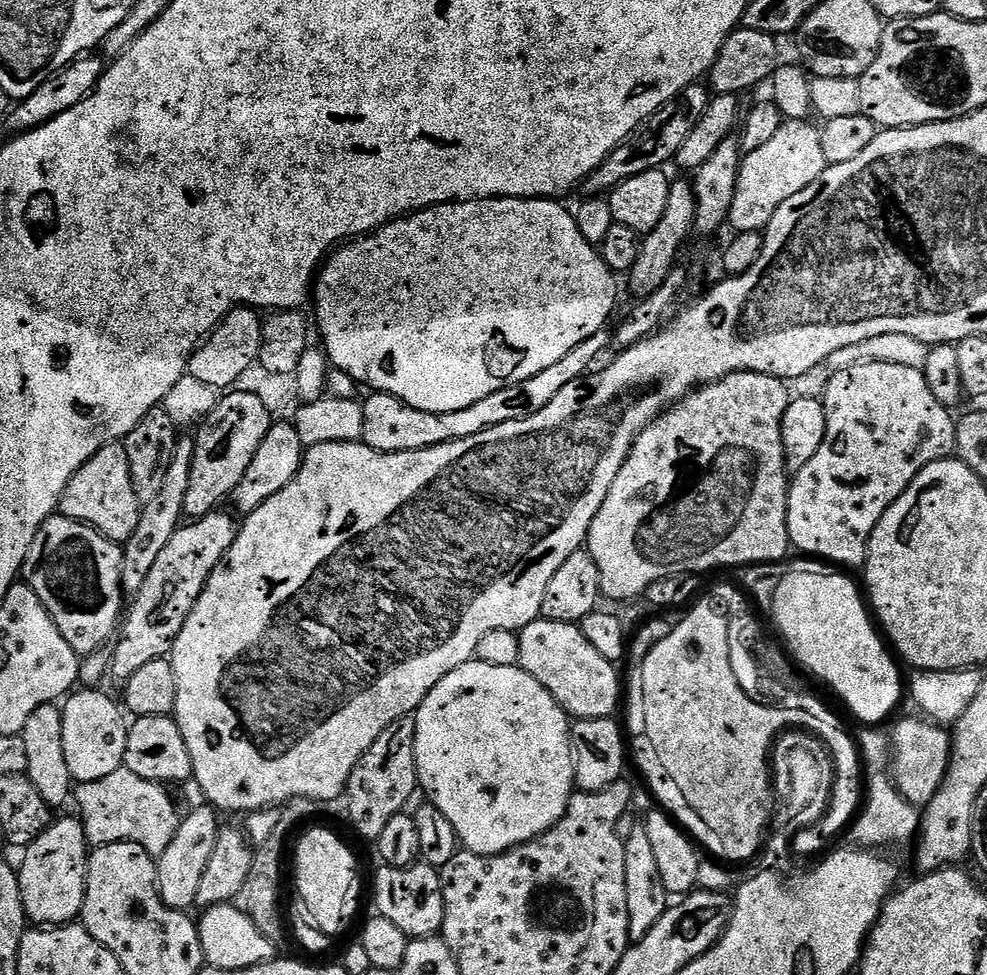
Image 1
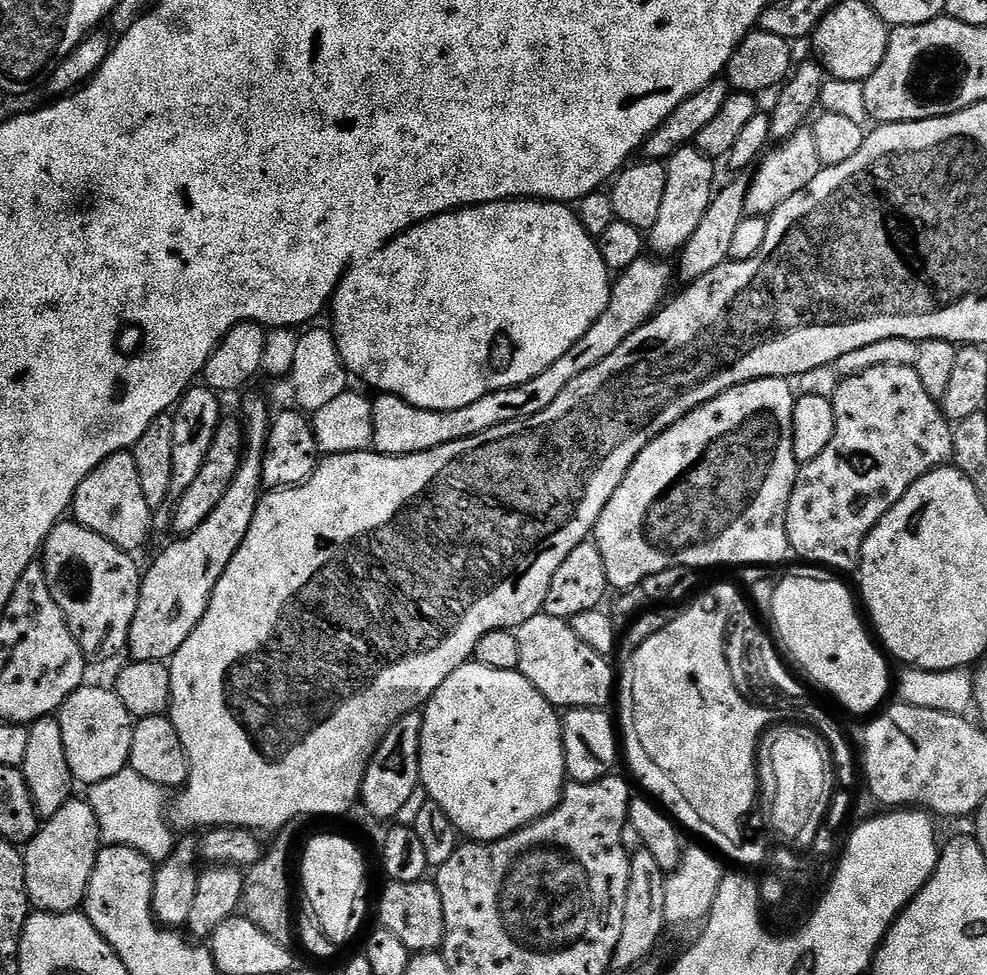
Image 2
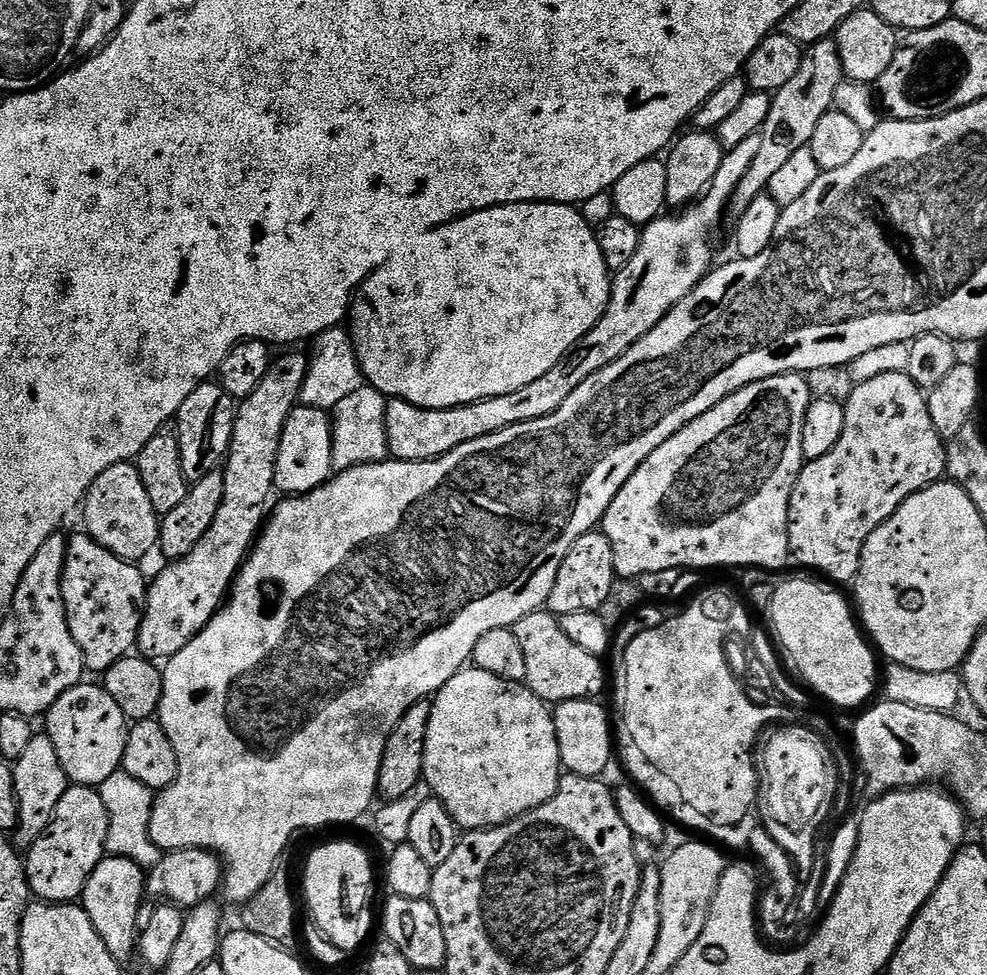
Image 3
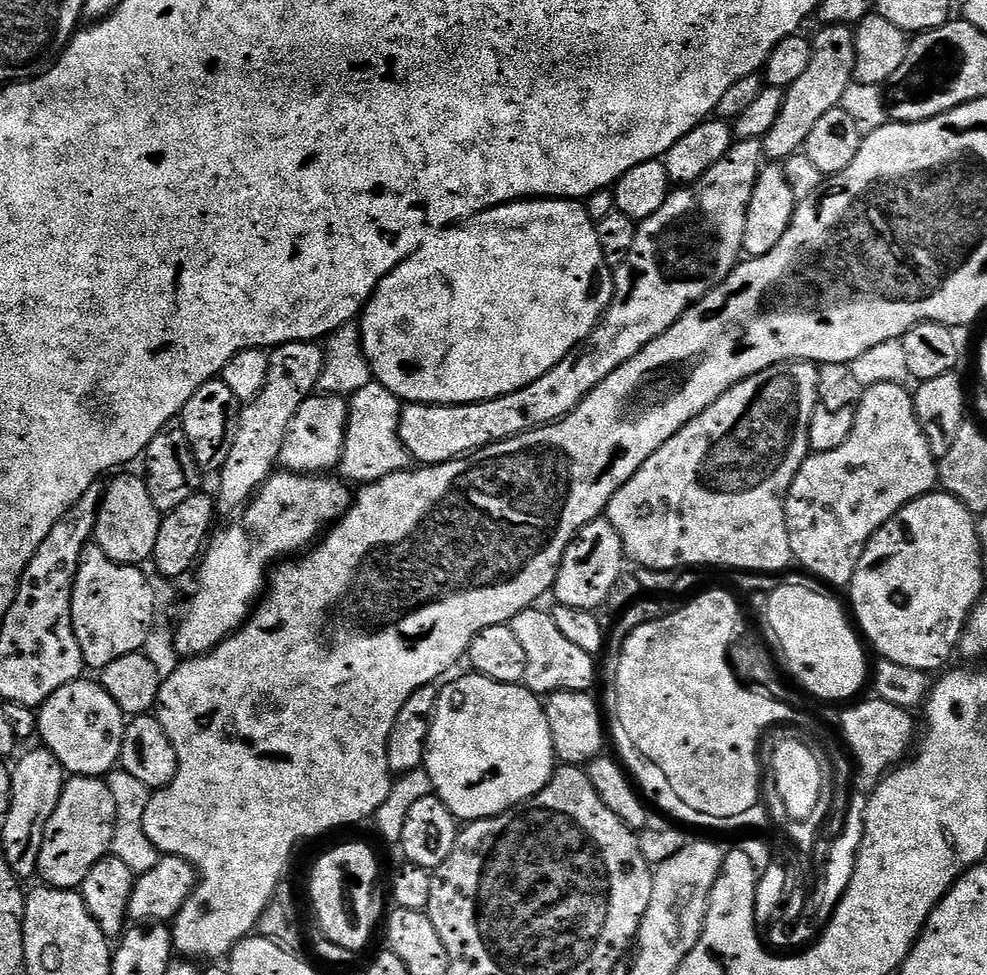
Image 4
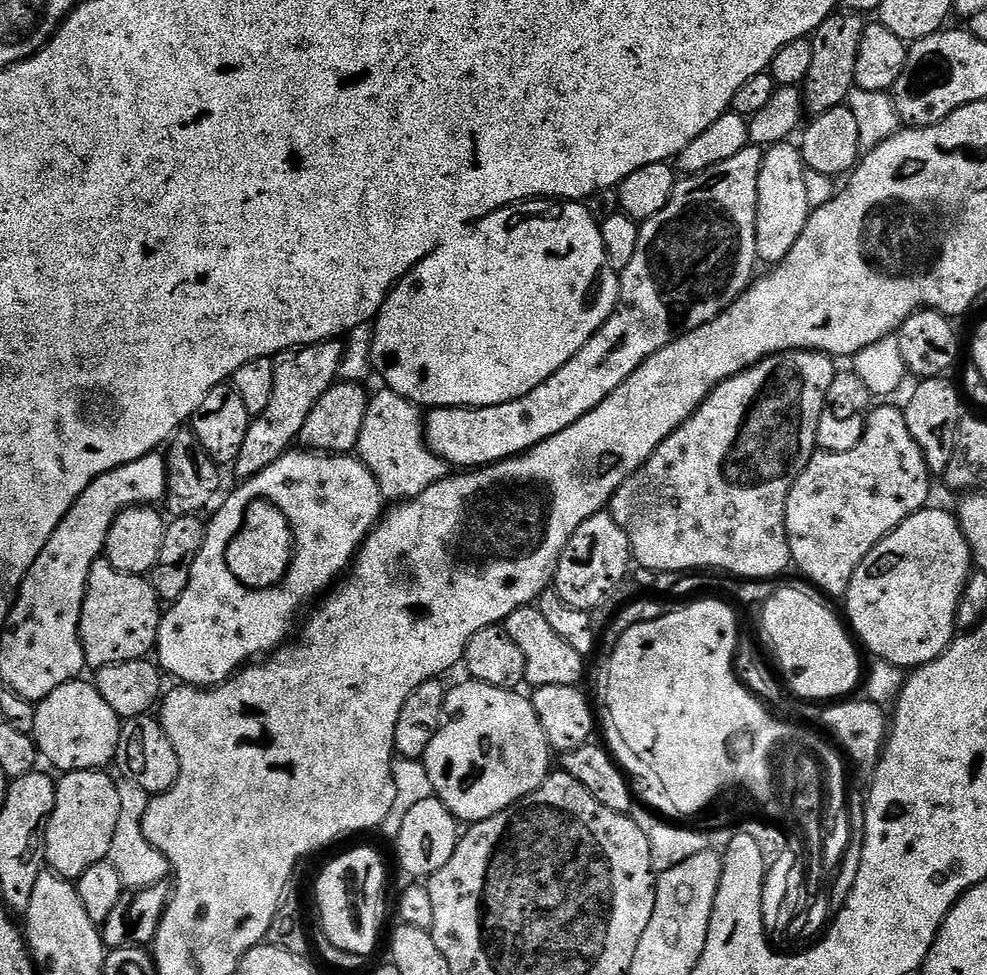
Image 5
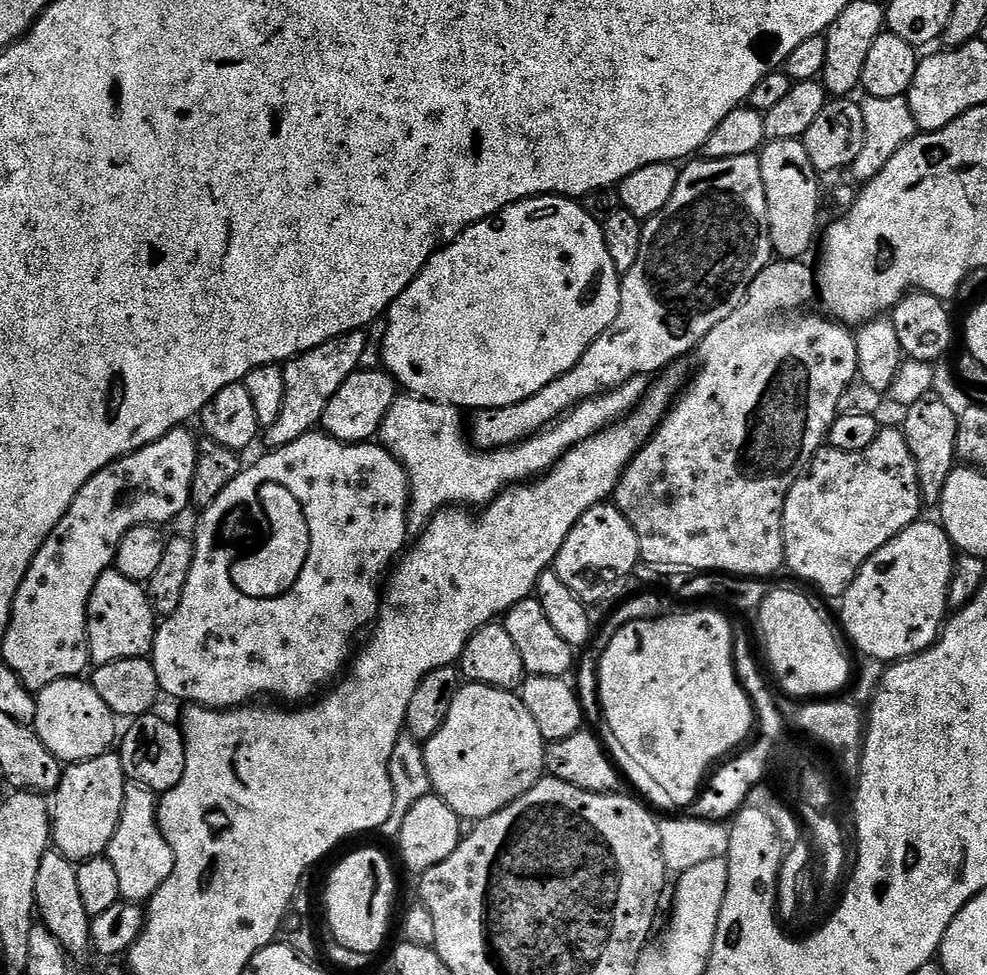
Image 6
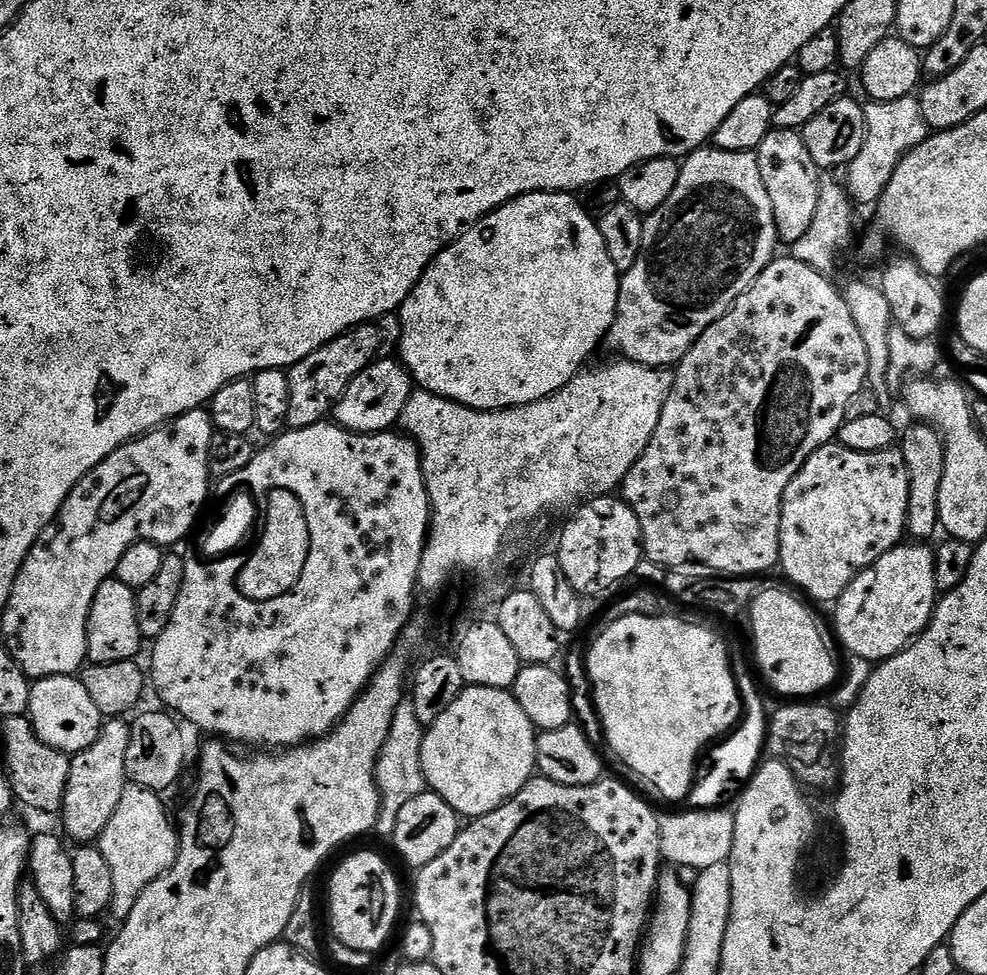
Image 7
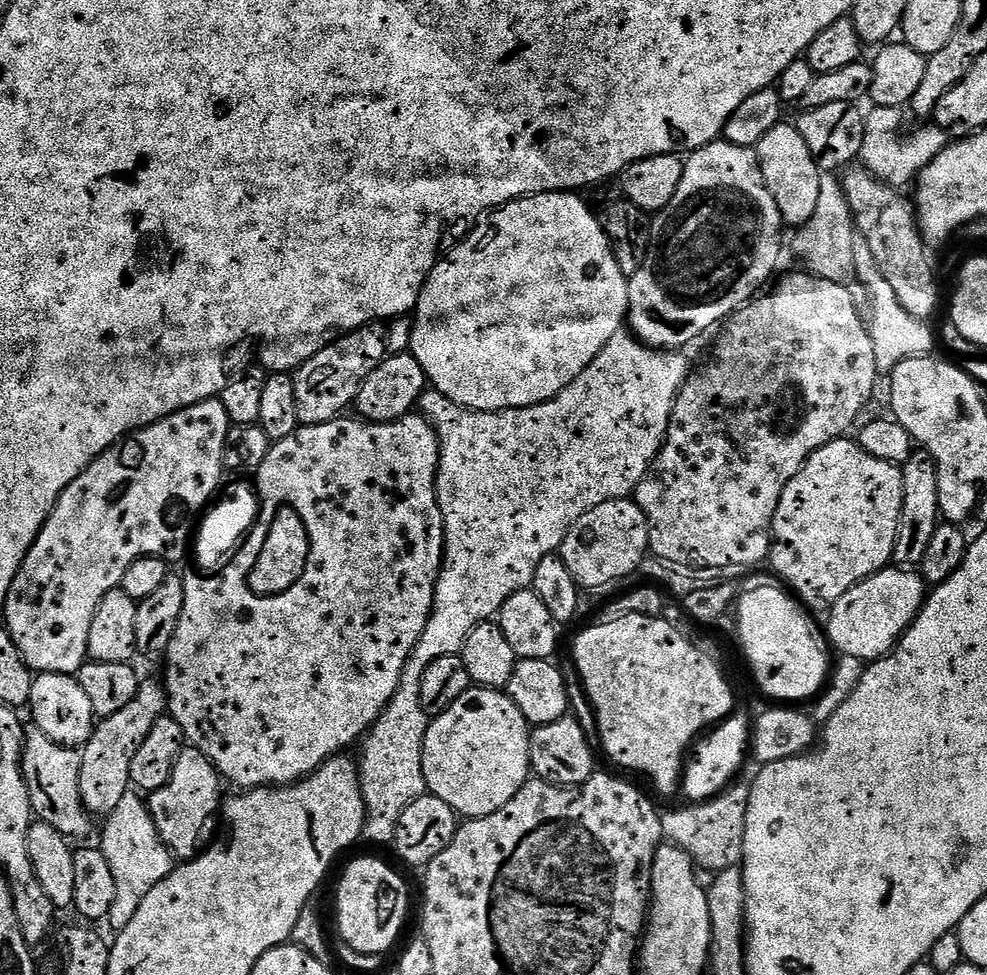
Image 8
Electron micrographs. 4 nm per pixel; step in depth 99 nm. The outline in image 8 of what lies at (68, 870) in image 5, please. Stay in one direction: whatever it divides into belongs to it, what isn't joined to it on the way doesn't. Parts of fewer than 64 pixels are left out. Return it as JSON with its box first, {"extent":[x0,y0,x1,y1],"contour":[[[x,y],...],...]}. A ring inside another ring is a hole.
{"extent":[80,679,168,818],"contour":[[[141,679],[140,689],[135,698],[127,706],[122,706],[118,714],[105,716],[93,727],[92,736],[80,752],[82,770],[80,771],[80,789],[84,809],[93,817],[107,818],[118,806],[122,794],[130,791],[130,762],[134,762],[134,754],[138,754],[138,746],[146,742],[146,734],[150,734],[150,726],[159,716],[165,715],[168,707],[168,693],[165,685],[156,680]]]}

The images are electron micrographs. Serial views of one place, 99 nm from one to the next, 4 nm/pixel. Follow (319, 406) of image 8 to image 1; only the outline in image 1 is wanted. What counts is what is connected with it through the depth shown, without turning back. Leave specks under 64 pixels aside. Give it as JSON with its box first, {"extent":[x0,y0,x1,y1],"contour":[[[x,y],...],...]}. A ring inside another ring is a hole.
{"extent":[110,511,238,681],"contour":[[[224,511],[211,512],[200,520],[192,520],[181,526],[174,534],[174,538],[170,538],[168,545],[162,549],[160,556],[154,561],[154,566],[150,569],[150,575],[146,578],[142,590],[138,590],[138,594],[131,597],[126,608],[126,615],[122,620],[122,627],[118,632],[118,639],[115,641],[116,648],[111,649],[110,672],[113,677],[117,676],[117,681],[128,680],[140,667],[146,666],[146,662],[154,662],[171,653],[172,643],[178,638],[186,618],[190,618],[190,610],[194,610],[210,574],[214,574],[214,570],[222,562],[222,558],[228,553],[230,546],[234,546],[238,520],[235,520],[237,517],[231,511],[229,511],[230,513]]]}

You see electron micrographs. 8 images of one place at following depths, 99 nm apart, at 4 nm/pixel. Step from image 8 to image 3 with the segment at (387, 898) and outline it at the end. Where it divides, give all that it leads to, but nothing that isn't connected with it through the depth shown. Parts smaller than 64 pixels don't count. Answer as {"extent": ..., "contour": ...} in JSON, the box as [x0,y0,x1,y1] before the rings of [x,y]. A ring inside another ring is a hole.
{"extent":[304,840,372,954],"contour":[[[340,840],[337,844],[324,844],[321,848],[316,848],[308,856],[308,861],[304,864],[304,900],[308,903],[308,912],[311,923],[316,924],[322,930],[322,934],[330,942],[334,942],[334,946],[341,948],[344,953],[352,954],[356,952],[364,943],[369,943],[368,935],[372,932],[372,864],[368,861],[368,856],[356,844],[347,844],[346,841]]]}

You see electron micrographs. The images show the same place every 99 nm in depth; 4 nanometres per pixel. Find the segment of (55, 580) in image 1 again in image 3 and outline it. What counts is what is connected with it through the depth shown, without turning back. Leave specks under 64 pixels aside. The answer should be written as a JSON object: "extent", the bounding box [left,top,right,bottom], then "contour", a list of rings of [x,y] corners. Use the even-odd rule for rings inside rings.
{"extent":[62,534,149,674],"contour":[[[87,534],[68,536],[62,598],[68,615],[70,634],[82,650],[84,667],[89,673],[103,674],[114,662],[136,648],[138,630],[142,626],[144,607],[148,601],[149,581],[131,560],[118,558],[110,550],[98,546]]]}

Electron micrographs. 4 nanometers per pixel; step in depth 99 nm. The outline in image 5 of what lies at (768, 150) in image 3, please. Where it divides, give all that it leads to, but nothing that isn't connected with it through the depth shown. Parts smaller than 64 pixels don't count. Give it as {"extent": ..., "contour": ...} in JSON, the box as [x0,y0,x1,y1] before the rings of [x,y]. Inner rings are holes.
{"extent":[802,10,866,117],"contour":[[[837,10],[812,33],[810,39],[814,59],[810,65],[810,74],[803,82],[802,91],[804,107],[813,117],[826,114],[826,110],[841,107],[852,93],[856,83],[854,62],[858,58],[858,46],[862,42],[865,27],[866,20],[861,13]]]}

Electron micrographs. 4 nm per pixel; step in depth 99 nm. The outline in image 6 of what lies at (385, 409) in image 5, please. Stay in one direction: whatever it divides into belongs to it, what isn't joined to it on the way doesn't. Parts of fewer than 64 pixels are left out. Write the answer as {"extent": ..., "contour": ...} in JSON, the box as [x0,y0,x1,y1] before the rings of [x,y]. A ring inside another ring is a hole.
{"extent":[378,376,649,530],"contour":[[[635,376],[633,380],[626,381],[620,388],[602,392],[598,396],[591,396],[589,400],[577,404],[569,412],[564,413],[556,423],[549,424],[541,432],[531,436],[529,440],[521,440],[520,443],[511,444],[508,448],[491,450],[481,450],[470,443],[469,437],[466,435],[466,420],[460,417],[463,416],[461,409],[442,402],[430,402],[421,396],[397,395],[382,422],[378,440],[383,448],[404,467],[408,475],[409,525],[416,530],[423,529],[425,524],[429,524],[436,517],[437,512],[443,512],[449,506],[487,506],[505,488],[543,476],[578,442],[590,438],[595,432],[601,432],[608,425],[624,419],[644,399],[644,393],[648,391],[649,387],[649,381],[645,377]]]}

